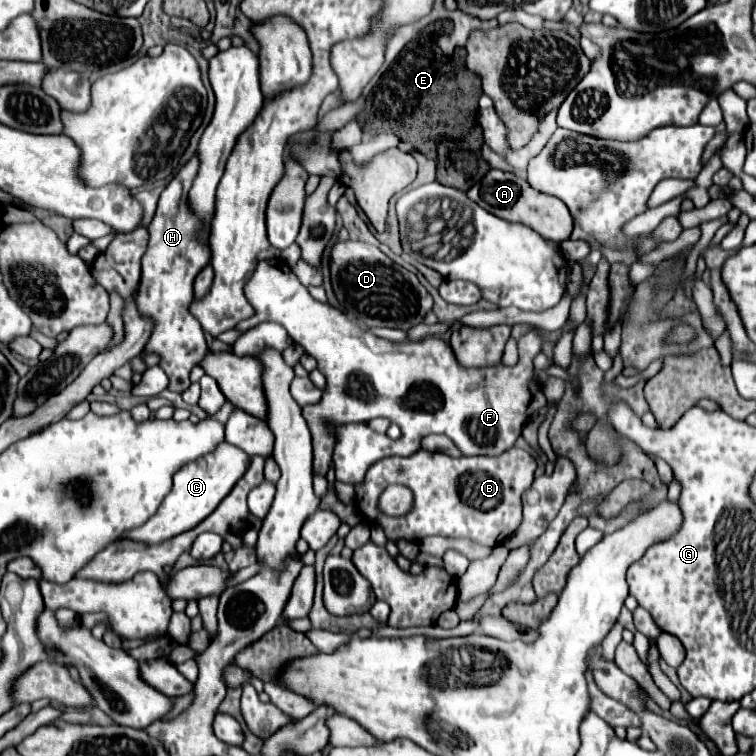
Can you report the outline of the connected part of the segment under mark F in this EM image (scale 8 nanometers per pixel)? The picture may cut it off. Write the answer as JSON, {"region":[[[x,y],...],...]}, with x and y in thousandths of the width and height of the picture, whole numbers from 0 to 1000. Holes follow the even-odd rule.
{"region":[[[349,344],[341,347],[333,368],[323,378],[325,394],[339,410],[339,415],[328,423],[320,423],[312,437],[325,439],[333,431],[344,426],[368,426],[378,434],[384,447],[402,460],[405,468],[415,471],[421,479],[421,489],[431,497],[434,516],[426,521],[426,529],[415,537],[402,537],[399,548],[410,563],[413,585],[415,585],[415,624],[423,622],[426,627],[434,624],[434,614],[442,598],[442,614],[444,614],[444,632],[460,640],[479,638],[487,616],[492,616],[497,608],[508,603],[542,603],[556,593],[556,582],[566,574],[590,574],[614,603],[661,603],[664,598],[675,595],[688,577],[688,566],[693,556],[714,542],[722,534],[722,526],[714,516],[714,511],[704,500],[704,474],[714,466],[714,444],[709,439],[698,439],[685,452],[688,476],[683,484],[669,487],[664,481],[638,489],[614,489],[601,468],[598,460],[579,450],[579,447],[561,447],[553,452],[516,452],[508,447],[500,447],[489,442],[487,437],[476,434],[471,426],[458,421],[447,407],[439,407],[437,402],[426,402],[410,392],[410,386],[397,376],[392,362],[384,357],[384,352],[376,344]],[[495,553],[513,553],[521,561],[529,563],[532,579],[516,582],[511,574],[503,574],[492,569],[487,556]],[[460,561],[450,569],[447,585],[439,563]]]}

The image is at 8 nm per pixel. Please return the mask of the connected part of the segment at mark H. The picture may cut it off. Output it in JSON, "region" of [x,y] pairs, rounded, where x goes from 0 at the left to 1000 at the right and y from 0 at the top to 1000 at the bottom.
{"region":[[[257,204],[238,225],[235,230],[228,235],[228,241],[217,249],[212,265],[209,265],[209,278],[204,283],[204,291],[196,299],[198,307],[198,320],[196,320],[196,331],[188,341],[188,370],[185,370],[185,394],[180,394],[185,410],[190,410],[190,415],[204,421],[204,437],[201,444],[196,450],[193,466],[209,466],[214,471],[212,484],[214,489],[222,495],[225,500],[225,516],[230,519],[243,519],[251,511],[251,489],[265,481],[272,468],[275,468],[275,455],[272,455],[272,444],[270,437],[265,431],[265,426],[259,426],[259,421],[254,421],[249,415],[249,405],[257,394],[257,368],[259,362],[278,347],[278,331],[275,323],[265,317],[265,310],[272,307],[272,296],[267,296],[267,291],[257,283],[257,278],[251,275],[251,265],[249,265],[249,254],[254,249],[254,241],[262,230],[265,222],[265,209],[262,204]]]}

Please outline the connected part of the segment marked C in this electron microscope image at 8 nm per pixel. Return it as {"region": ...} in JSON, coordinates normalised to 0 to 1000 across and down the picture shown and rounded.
{"region":[[[294,585],[286,593],[286,598],[243,614],[230,627],[230,643],[228,643],[225,653],[214,661],[206,680],[198,683],[193,693],[167,701],[156,714],[169,712],[177,717],[190,717],[190,720],[214,720],[241,704],[254,701],[257,696],[262,696],[272,683],[278,683],[286,675],[286,669],[294,664],[294,659],[320,632],[320,627],[328,619],[328,611],[331,611],[328,601],[323,601],[317,593],[310,593],[310,590],[302,590],[299,585]]]}

